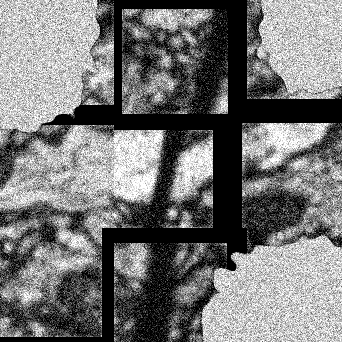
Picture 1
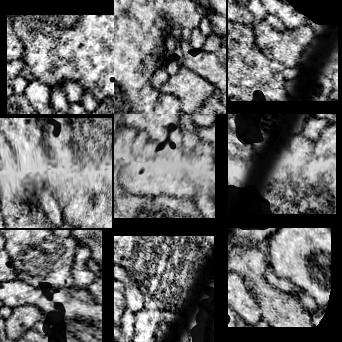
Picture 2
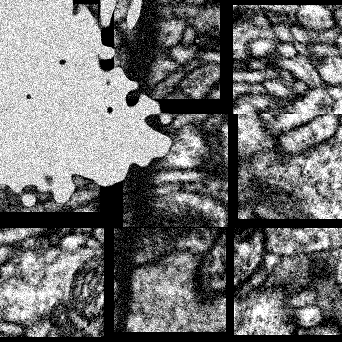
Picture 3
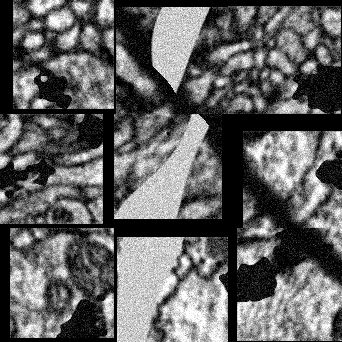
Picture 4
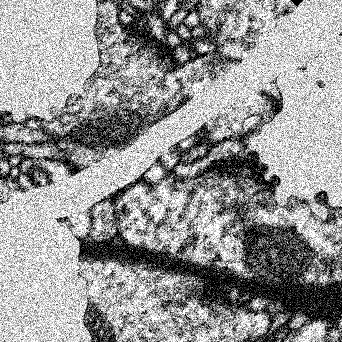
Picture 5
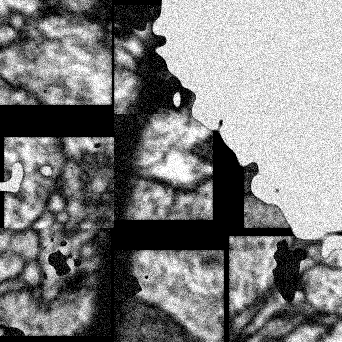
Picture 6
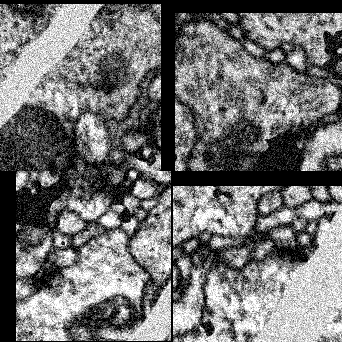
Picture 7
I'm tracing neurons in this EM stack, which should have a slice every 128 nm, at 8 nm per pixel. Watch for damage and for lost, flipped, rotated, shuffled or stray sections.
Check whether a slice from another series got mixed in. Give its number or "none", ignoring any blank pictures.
2

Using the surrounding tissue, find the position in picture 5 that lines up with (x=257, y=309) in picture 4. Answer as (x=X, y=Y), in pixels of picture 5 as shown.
(x=124, y=303)

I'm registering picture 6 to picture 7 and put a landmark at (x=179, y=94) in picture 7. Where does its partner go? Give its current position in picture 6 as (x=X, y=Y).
(x=29, y=84)

